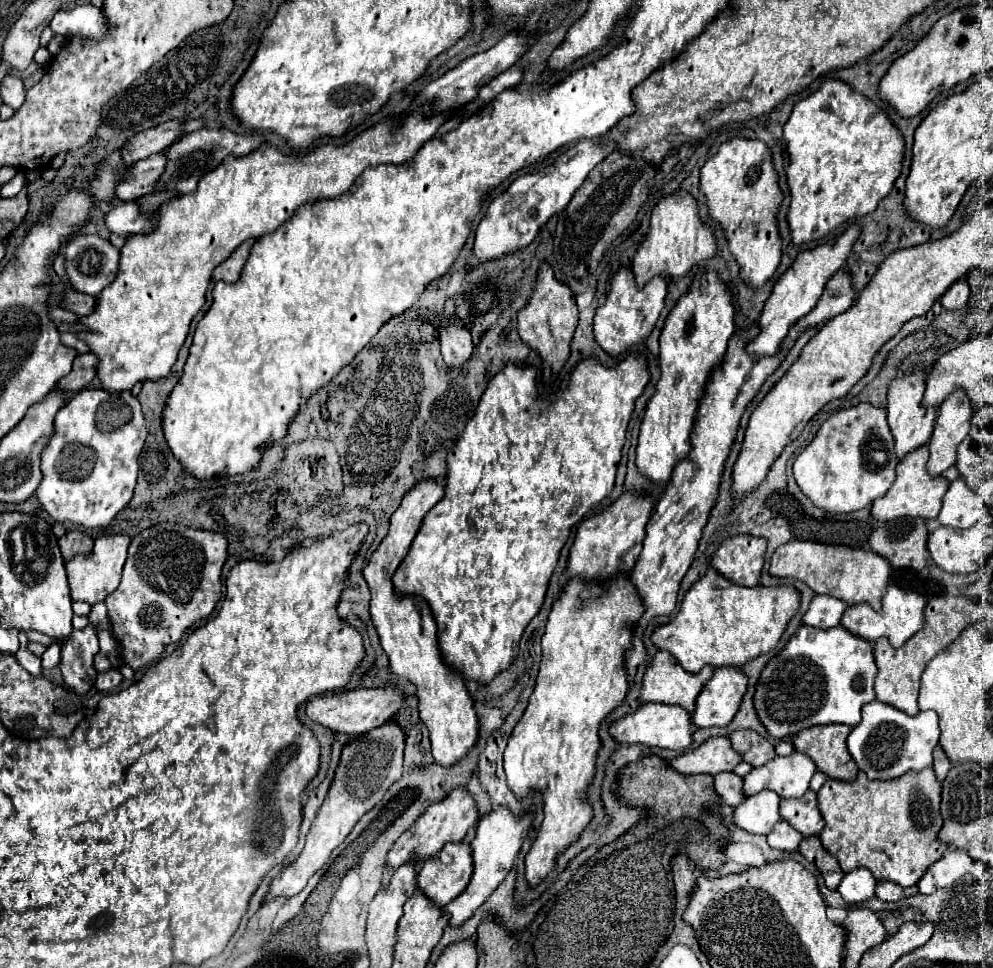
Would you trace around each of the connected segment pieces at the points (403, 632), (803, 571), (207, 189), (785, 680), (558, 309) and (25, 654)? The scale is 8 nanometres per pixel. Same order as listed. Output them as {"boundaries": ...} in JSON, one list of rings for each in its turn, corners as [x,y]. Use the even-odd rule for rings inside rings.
{"boundaries":[[[[427,476],[421,478],[419,484],[415,484],[415,488],[407,492],[407,496],[403,496],[401,506],[391,516],[389,532],[365,564],[363,576],[371,588],[371,622],[379,634],[381,648],[389,656],[391,670],[417,686],[419,716],[429,730],[435,762],[453,766],[471,752],[479,736],[479,722],[473,710],[473,700],[465,688],[465,682],[441,660],[441,652],[437,646],[437,626],[431,610],[427,608],[427,602],[415,596],[395,596],[391,584],[391,576],[395,574],[401,560],[407,556],[421,520],[443,498],[443,494],[445,480]]],[[[789,540],[787,544],[779,546],[771,558],[769,572],[781,578],[797,578],[803,580],[815,594],[829,594],[849,604],[869,602],[875,610],[881,608],[881,598],[891,578],[891,564],[887,558],[879,556],[877,552],[865,548],[851,548],[851,546],[835,546],[835,544],[821,544],[813,540]],[[841,572],[841,578],[835,586],[827,586],[825,576]]],[[[423,106],[419,112],[403,118],[401,132],[393,136],[389,132],[395,120],[397,118],[383,120],[343,146],[325,144],[315,150],[309,150],[305,156],[285,156],[277,148],[269,146],[259,146],[257,150],[241,158],[229,156],[225,164],[203,176],[203,180],[199,180],[193,192],[171,198],[165,204],[161,204],[157,210],[157,226],[151,232],[127,236],[121,248],[119,272],[115,280],[95,296],[93,312],[89,316],[79,318],[83,330],[75,332],[75,336],[81,338],[89,346],[89,352],[95,354],[95,358],[99,360],[97,378],[101,382],[101,388],[105,392],[131,390],[137,382],[161,380],[163,376],[167,376],[177,360],[179,348],[183,346],[189,334],[191,320],[205,304],[205,292],[211,280],[211,270],[217,264],[221,264],[241,242],[275,232],[283,222],[291,220],[291,216],[303,204],[311,204],[311,200],[319,198],[331,200],[347,192],[351,184],[357,180],[357,176],[363,174],[363,170],[381,164],[397,166],[407,162],[429,138],[435,136],[437,128],[447,120],[447,116],[433,116],[431,110]]],[[[805,624],[791,636],[789,644],[783,652],[769,660],[765,670],[761,672],[757,690],[755,690],[755,710],[759,720],[767,726],[767,732],[777,738],[785,740],[795,736],[797,732],[819,726],[819,724],[847,724],[855,726],[861,720],[861,706],[875,700],[873,682],[877,676],[875,668],[875,654],[871,652],[873,644],[847,632],[847,628],[807,628]]],[[[541,264],[539,274],[537,274],[535,292],[529,304],[519,312],[519,334],[521,334],[523,344],[539,354],[543,382],[553,382],[559,376],[561,366],[567,362],[577,320],[579,320],[579,312],[577,312],[571,290],[565,284],[555,280],[549,264]]],[[[21,648],[15,654],[15,658],[27,672],[31,672],[31,676],[41,676],[41,658],[39,656],[31,654],[27,648]]]]}

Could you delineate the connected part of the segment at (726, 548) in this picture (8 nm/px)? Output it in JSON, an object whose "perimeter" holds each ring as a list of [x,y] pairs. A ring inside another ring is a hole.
{"perimeter":[[[751,534],[729,536],[713,554],[713,568],[739,586],[757,586],[765,562],[767,540]]]}

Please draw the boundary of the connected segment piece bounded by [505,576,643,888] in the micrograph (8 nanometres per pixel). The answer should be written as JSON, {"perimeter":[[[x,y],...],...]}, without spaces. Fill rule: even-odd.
{"perimeter":[[[629,576],[611,582],[607,592],[605,588],[597,588],[597,584],[571,580],[553,604],[545,634],[541,638],[543,658],[535,680],[535,690],[529,696],[529,706],[519,724],[513,728],[505,748],[505,774],[511,792],[517,798],[527,798],[535,792],[541,792],[543,796],[543,822],[531,850],[525,856],[525,880],[529,888],[535,888],[555,870],[557,856],[575,844],[593,820],[593,806],[587,790],[595,778],[595,762],[603,746],[599,728],[603,718],[607,718],[625,700],[627,672],[623,668],[623,652],[631,648],[631,626],[641,614],[643,606],[629,584]]]}

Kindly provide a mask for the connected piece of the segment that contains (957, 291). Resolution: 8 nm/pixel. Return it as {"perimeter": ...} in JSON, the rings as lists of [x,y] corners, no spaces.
{"perimeter":[[[959,278],[943,296],[941,296],[941,306],[947,310],[957,310],[963,308],[969,298],[969,284],[967,278]]]}

